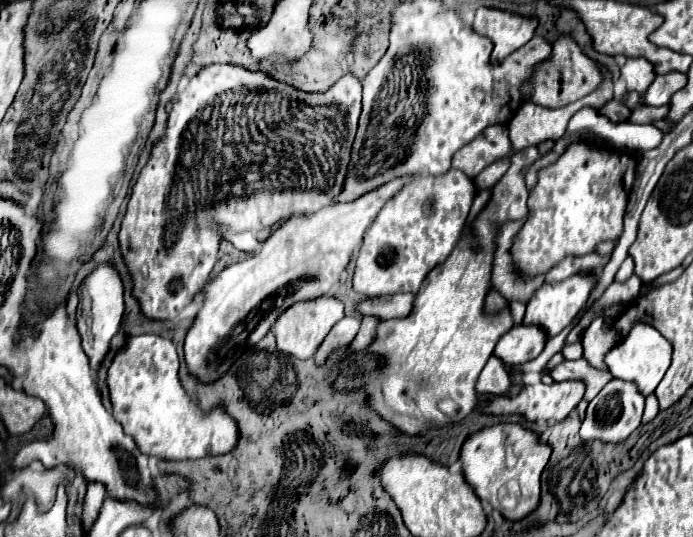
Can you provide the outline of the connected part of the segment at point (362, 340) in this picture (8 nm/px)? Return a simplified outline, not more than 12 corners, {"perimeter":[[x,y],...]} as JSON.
{"perimeter":[[376,315],[362,319],[360,331],[352,341],[350,353],[366,349],[382,323]]}

